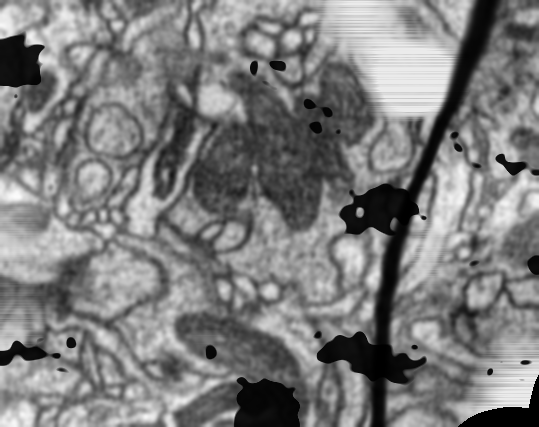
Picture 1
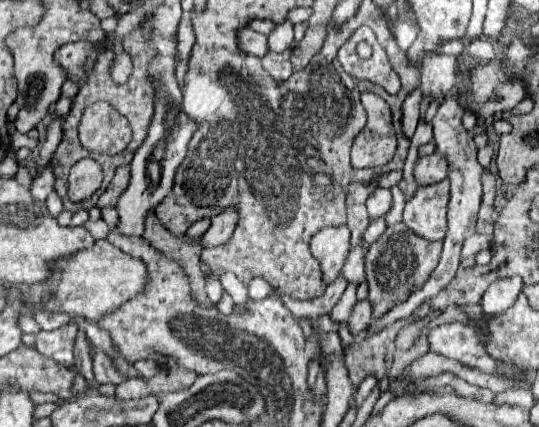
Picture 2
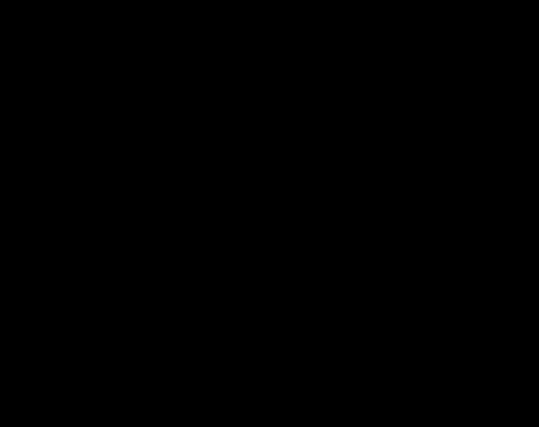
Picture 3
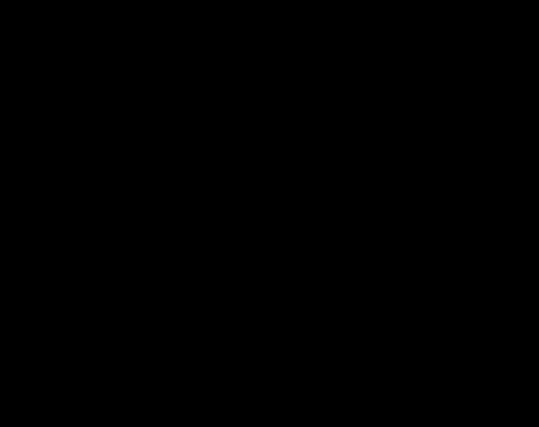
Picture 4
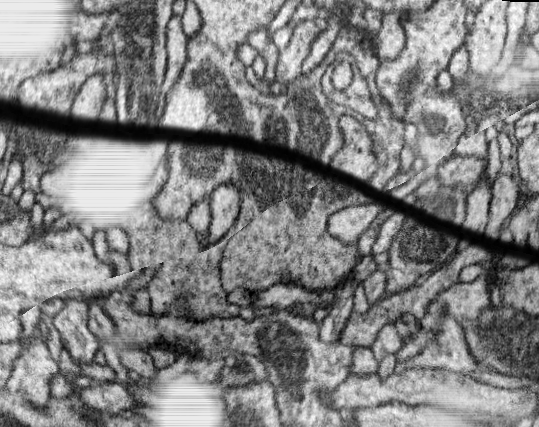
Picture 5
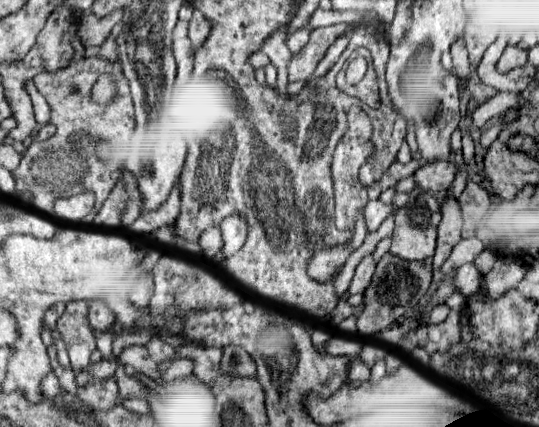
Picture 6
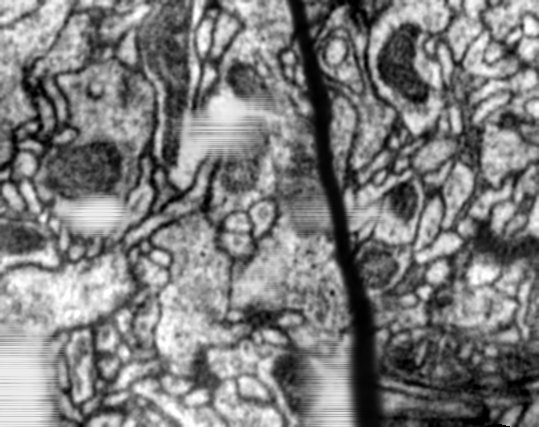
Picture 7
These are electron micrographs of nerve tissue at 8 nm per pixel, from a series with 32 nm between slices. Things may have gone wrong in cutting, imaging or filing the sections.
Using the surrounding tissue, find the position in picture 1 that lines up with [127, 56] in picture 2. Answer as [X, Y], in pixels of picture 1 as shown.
[135, 58]

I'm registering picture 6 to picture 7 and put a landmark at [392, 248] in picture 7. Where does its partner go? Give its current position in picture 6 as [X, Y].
[412, 265]

